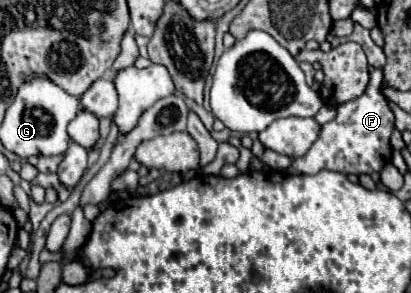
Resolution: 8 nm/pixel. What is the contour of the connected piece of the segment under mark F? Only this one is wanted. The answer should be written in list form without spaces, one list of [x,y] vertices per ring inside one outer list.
[[[375,69],[370,74],[370,84],[362,96],[350,100],[348,104],[338,106],[334,120],[326,122],[318,134],[318,140],[312,148],[292,162],[288,174],[316,174],[320,170],[334,170],[340,174],[372,174],[380,172],[392,160],[390,136],[394,130],[394,114],[388,106],[388,100],[380,92],[383,70]]]

